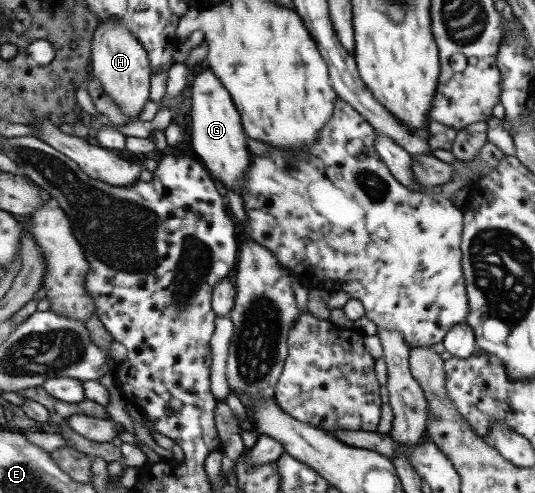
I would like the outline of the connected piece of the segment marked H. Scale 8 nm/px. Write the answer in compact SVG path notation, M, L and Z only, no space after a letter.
M117 18L100 24L91 41L91 73L99 80L104 91L118 104L124 115L132 121L139 121L149 101L153 67L145 46L125 29Z

